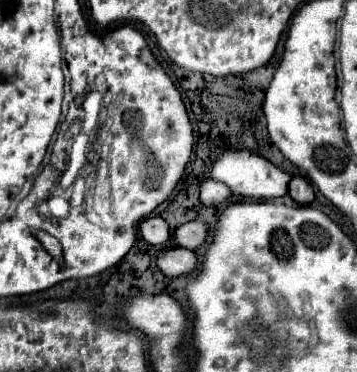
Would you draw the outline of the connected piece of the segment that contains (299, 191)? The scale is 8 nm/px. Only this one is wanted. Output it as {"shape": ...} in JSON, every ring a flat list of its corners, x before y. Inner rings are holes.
{"shape":[[295,176,291,182,289,182,289,196,297,202,297,204,311,204,313,198,315,198,315,192,313,192,313,186,301,178,301,176]]}

